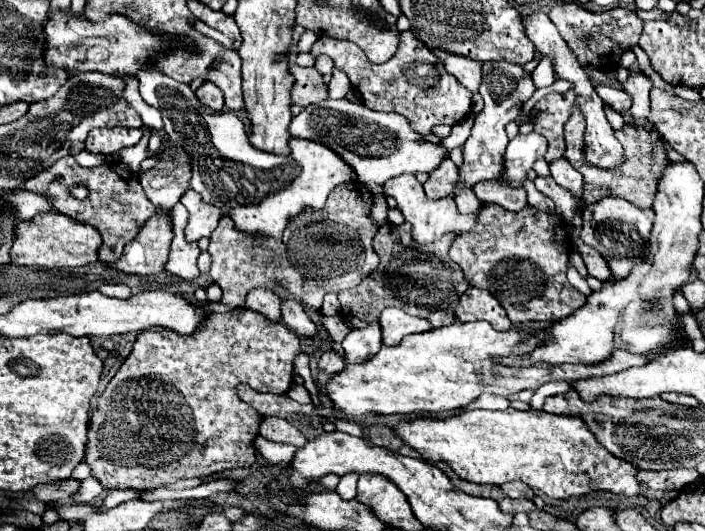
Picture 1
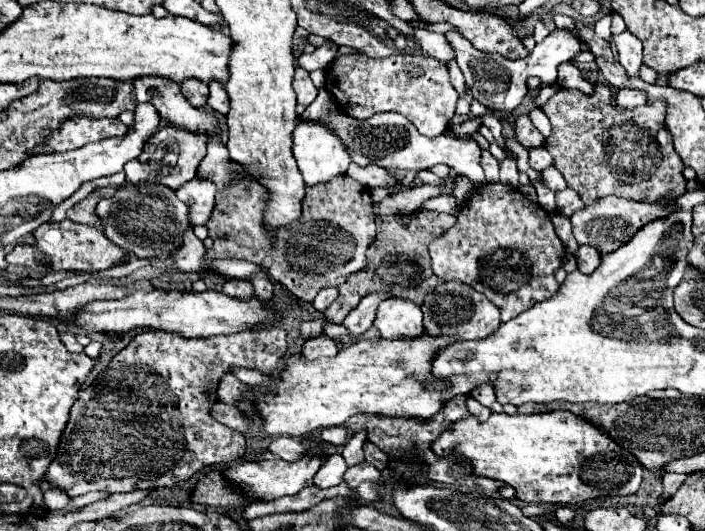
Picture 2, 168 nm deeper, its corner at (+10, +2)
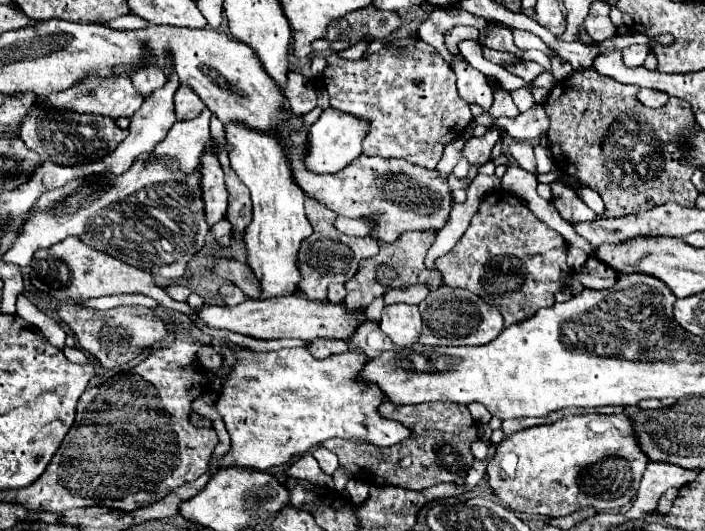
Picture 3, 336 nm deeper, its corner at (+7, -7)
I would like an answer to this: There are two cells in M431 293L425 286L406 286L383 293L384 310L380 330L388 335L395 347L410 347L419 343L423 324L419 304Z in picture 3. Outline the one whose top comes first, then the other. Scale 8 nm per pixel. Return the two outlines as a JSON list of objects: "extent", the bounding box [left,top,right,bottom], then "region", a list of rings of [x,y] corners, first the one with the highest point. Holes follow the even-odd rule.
[{"extent":[383,286,431,306],"region":[[[406,286],[383,293],[383,301],[386,306],[396,303],[419,305],[429,293],[431,291],[425,286]]]},{"extent":[380,303,423,347],"region":[[[396,303],[384,307],[381,313],[380,330],[392,339],[395,347],[419,343],[423,324],[418,305]]]}]

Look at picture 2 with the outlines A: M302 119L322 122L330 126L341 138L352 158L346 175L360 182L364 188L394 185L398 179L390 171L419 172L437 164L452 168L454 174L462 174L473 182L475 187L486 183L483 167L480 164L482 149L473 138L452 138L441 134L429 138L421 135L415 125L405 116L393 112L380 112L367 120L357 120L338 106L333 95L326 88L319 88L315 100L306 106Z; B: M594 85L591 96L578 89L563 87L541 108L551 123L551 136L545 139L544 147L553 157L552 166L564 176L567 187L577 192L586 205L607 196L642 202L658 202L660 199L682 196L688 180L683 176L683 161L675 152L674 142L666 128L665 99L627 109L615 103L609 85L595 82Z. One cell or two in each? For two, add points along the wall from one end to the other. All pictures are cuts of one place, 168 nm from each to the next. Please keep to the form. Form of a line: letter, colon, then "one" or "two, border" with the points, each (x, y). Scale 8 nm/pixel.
A: two, border (352, 163), (354, 162), (362, 166), (376, 163), (388, 170)
B: one

